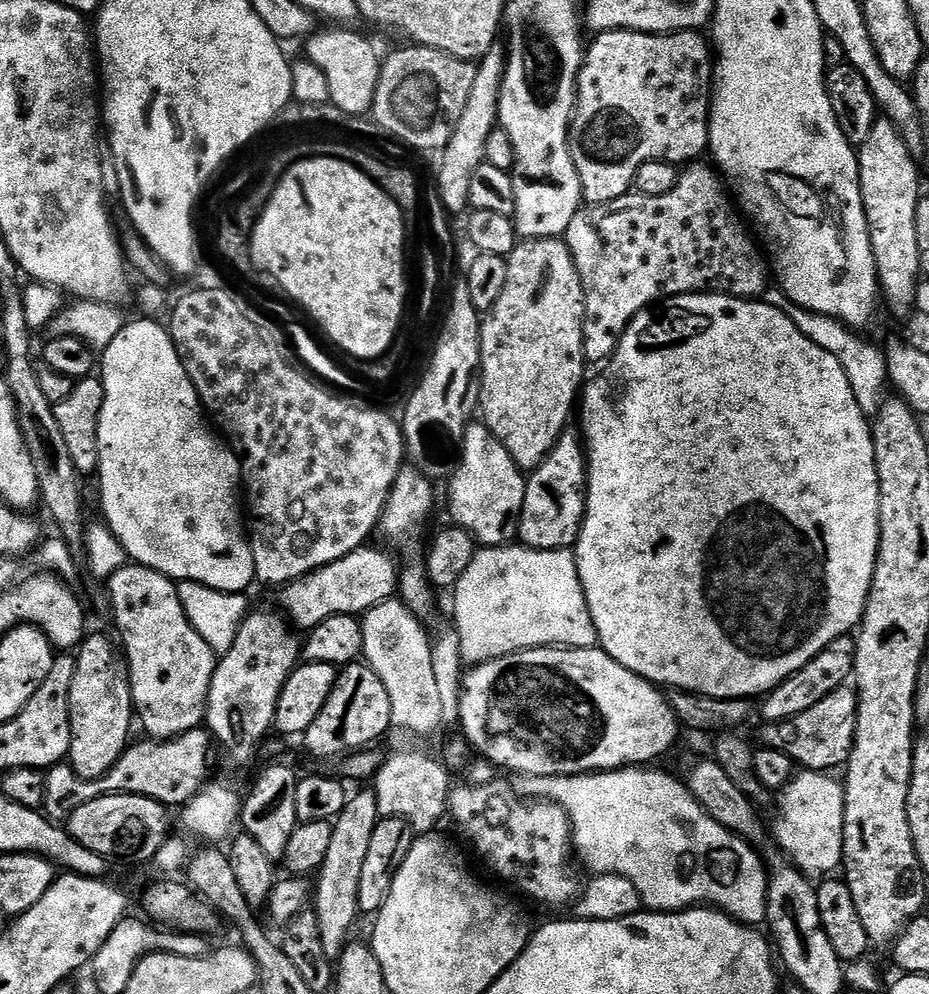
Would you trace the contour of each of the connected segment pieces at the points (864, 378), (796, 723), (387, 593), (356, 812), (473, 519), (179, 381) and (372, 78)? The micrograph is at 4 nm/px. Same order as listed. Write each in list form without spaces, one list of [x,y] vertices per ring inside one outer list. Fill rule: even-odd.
[[[772,286],[767,289],[766,303],[775,308],[781,308],[784,313],[822,350],[830,350],[838,362],[842,362],[842,370],[846,370],[846,378],[850,378],[850,386],[854,386],[854,398],[858,398],[858,406],[862,406],[864,415],[872,418],[879,412],[884,405],[884,401],[889,399],[890,392],[886,385],[889,383],[888,378],[888,358],[883,347],[875,348],[868,340],[863,340],[859,331],[853,330],[848,325],[843,324],[835,316],[818,314],[790,302],[790,298],[785,292],[781,292],[779,287]],[[884,384],[885,388],[884,389]]]
[[[845,686],[834,690],[834,694],[826,694],[818,706],[810,706],[810,710],[802,710],[794,718],[765,723],[760,736],[764,739],[763,747],[781,748],[801,769],[828,774],[836,770],[832,768],[843,769],[847,765],[857,723],[858,697],[851,687]]]
[[[372,547],[360,548],[346,554],[346,558],[338,558],[338,562],[330,562],[330,566],[322,566],[294,582],[283,585],[279,589],[279,607],[283,615],[297,629],[311,630],[318,626],[318,622],[326,622],[326,618],[334,614],[360,616],[374,606],[393,599],[397,595],[400,582],[397,561],[387,551],[384,553],[382,549]]]
[[[368,790],[357,796],[356,793],[349,795],[342,814],[332,824],[326,862],[322,862],[314,880],[314,911],[318,918],[318,930],[322,930],[322,946],[326,946],[326,954],[330,957],[339,957],[343,952],[350,942],[351,936],[348,935],[356,924],[356,916],[361,915],[358,906],[358,881],[362,878],[366,853],[370,851],[370,838],[374,838],[374,830],[381,819],[376,793]]]
[[[483,422],[468,425],[458,451],[456,470],[446,484],[451,523],[466,529],[477,545],[486,548],[503,548],[513,543],[520,534],[522,502],[528,485],[525,473]]]
[[[136,318],[133,324],[132,321],[125,323],[118,338],[114,338],[114,342],[110,342],[110,346],[102,353],[102,368],[103,364],[104,401],[98,422],[98,458],[100,459],[98,477],[100,476],[100,504],[104,507],[103,519],[108,529],[115,534],[118,542],[122,542],[125,553],[135,563],[158,570],[163,576],[169,576],[171,580],[198,582],[202,586],[210,586],[214,590],[223,592],[247,593],[248,587],[256,580],[256,571],[250,532],[246,527],[246,512],[242,507],[240,460],[236,457],[235,451],[214,431],[206,415],[206,409],[200,402],[200,395],[194,390],[194,382],[190,382],[190,374],[186,374],[182,366],[182,358],[178,358],[178,350],[172,341],[171,331],[165,325],[163,328],[160,322],[152,318]]]
[[[332,26],[329,32],[313,32],[306,40],[306,56],[314,62],[314,66],[322,66],[322,74],[326,74],[326,83],[330,85],[331,103],[338,105],[346,114],[360,118],[371,113],[382,56],[376,53],[375,46],[366,37],[347,32],[344,28],[347,27]]]

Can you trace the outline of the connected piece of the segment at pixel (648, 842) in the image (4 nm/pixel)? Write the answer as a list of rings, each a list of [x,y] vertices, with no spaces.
[[[625,766],[623,768],[616,769],[615,772],[587,772],[581,776],[530,776],[519,781],[518,784],[519,791],[523,793],[525,797],[528,798],[539,798],[541,800],[552,800],[558,806],[562,806],[568,812],[568,816],[572,820],[572,846],[575,855],[580,856],[580,860],[589,868],[589,873],[595,874],[597,876],[605,876],[606,874],[614,874],[615,876],[621,876],[622,878],[630,878],[630,882],[634,882],[634,886],[638,890],[640,899],[642,901],[643,907],[649,912],[682,912],[685,908],[694,908],[697,906],[711,906],[713,908],[718,908],[720,911],[726,913],[728,916],[732,916],[734,919],[739,920],[742,924],[750,924],[753,926],[760,926],[767,921],[768,918],[768,869],[766,867],[765,861],[762,859],[755,847],[749,844],[748,841],[743,840],[741,836],[735,836],[731,830],[724,828],[718,822],[714,822],[714,818],[710,818],[710,814],[706,814],[706,810],[696,799],[692,797],[692,793],[688,791],[687,783],[683,779],[675,780],[668,772],[655,772],[655,767],[652,766]]]

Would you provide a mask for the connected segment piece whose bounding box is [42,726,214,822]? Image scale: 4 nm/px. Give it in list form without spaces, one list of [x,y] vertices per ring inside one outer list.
[[[201,726],[172,740],[144,738],[141,744],[129,743],[122,758],[114,762],[112,769],[101,780],[77,776],[67,762],[54,764],[46,772],[46,798],[42,811],[53,822],[66,822],[78,806],[86,806],[86,802],[94,802],[94,798],[99,796],[145,796],[165,806],[183,806],[209,783],[212,748],[214,737],[207,727]]]

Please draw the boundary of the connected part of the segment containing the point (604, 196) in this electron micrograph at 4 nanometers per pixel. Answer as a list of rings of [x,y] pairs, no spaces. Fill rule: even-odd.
[[[619,28],[613,32],[601,32],[596,41],[587,45],[584,53],[584,65],[580,68],[576,83],[576,109],[572,112],[572,126],[568,129],[568,144],[572,147],[574,166],[578,170],[578,178],[582,182],[584,200],[589,205],[605,204],[614,198],[629,195],[630,189],[636,183],[638,166],[651,160],[667,160],[677,166],[696,162],[700,155],[709,151],[708,147],[708,117],[712,107],[712,85],[714,83],[714,52],[707,39],[703,40],[700,32],[671,32],[665,36],[655,36],[649,32],[631,32]]]

